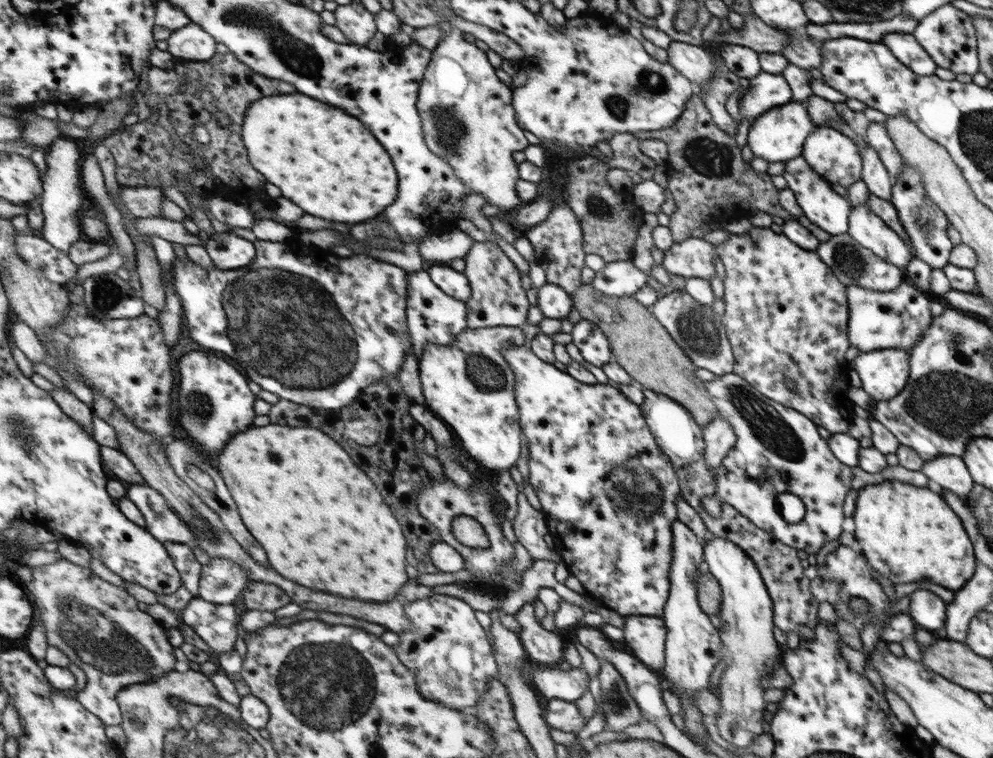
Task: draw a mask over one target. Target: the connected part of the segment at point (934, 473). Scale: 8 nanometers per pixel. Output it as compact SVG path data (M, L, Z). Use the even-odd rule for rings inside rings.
M944 455L929 461L925 461L921 471L926 474L929 480L934 480L954 492L956 496L968 496L974 490L975 481L963 457Z

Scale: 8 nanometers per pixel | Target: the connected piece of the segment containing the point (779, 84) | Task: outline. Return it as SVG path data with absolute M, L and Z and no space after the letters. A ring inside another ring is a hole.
M761 71L756 76L749 77L749 83L748 90L742 92L741 99L739 100L739 110L751 123L754 122L754 119L760 113L792 101L792 89L781 74L773 75Z

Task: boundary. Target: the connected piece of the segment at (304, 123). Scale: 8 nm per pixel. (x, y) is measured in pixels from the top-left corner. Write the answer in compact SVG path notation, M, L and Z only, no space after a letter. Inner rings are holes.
M284 94L258 100L248 112L243 136L252 164L310 214L362 222L380 214L396 198L398 176L384 146L360 120L312 96Z

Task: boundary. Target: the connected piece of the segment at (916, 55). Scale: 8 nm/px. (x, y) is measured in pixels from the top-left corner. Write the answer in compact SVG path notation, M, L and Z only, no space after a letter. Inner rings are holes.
M900 31L884 33L881 43L886 44L901 62L920 76L930 76L938 67L930 54L914 38L913 33Z

